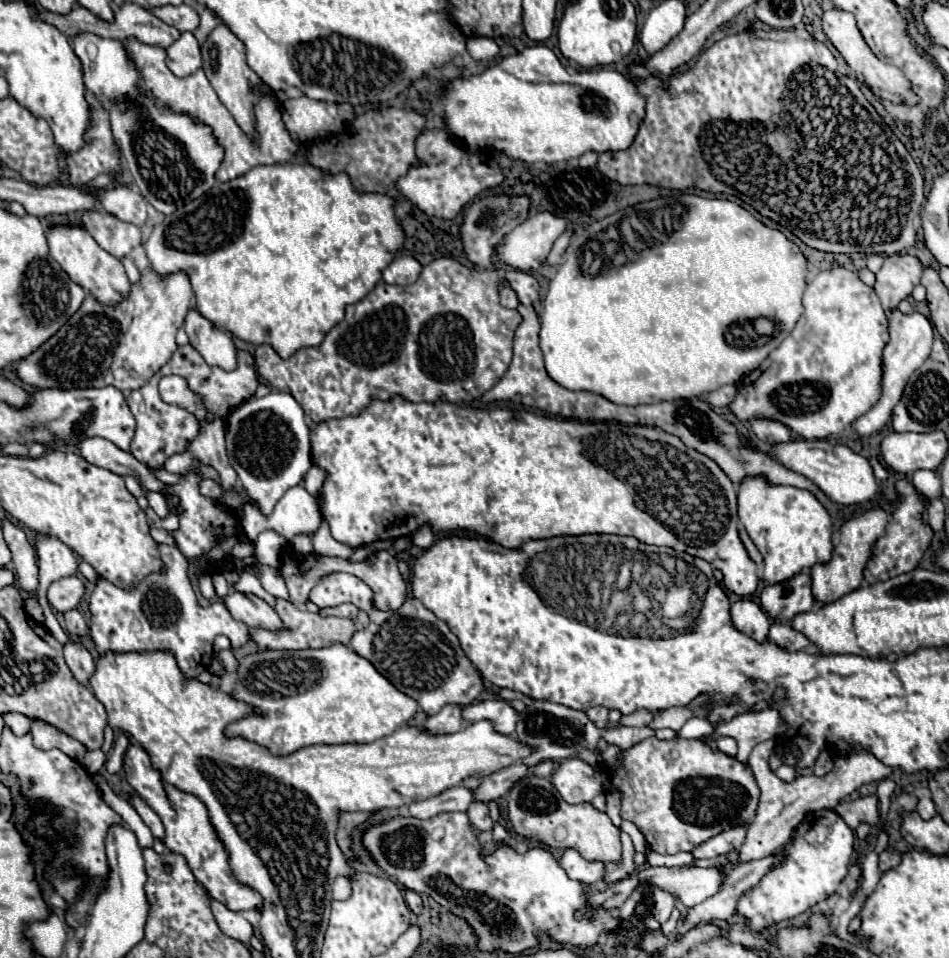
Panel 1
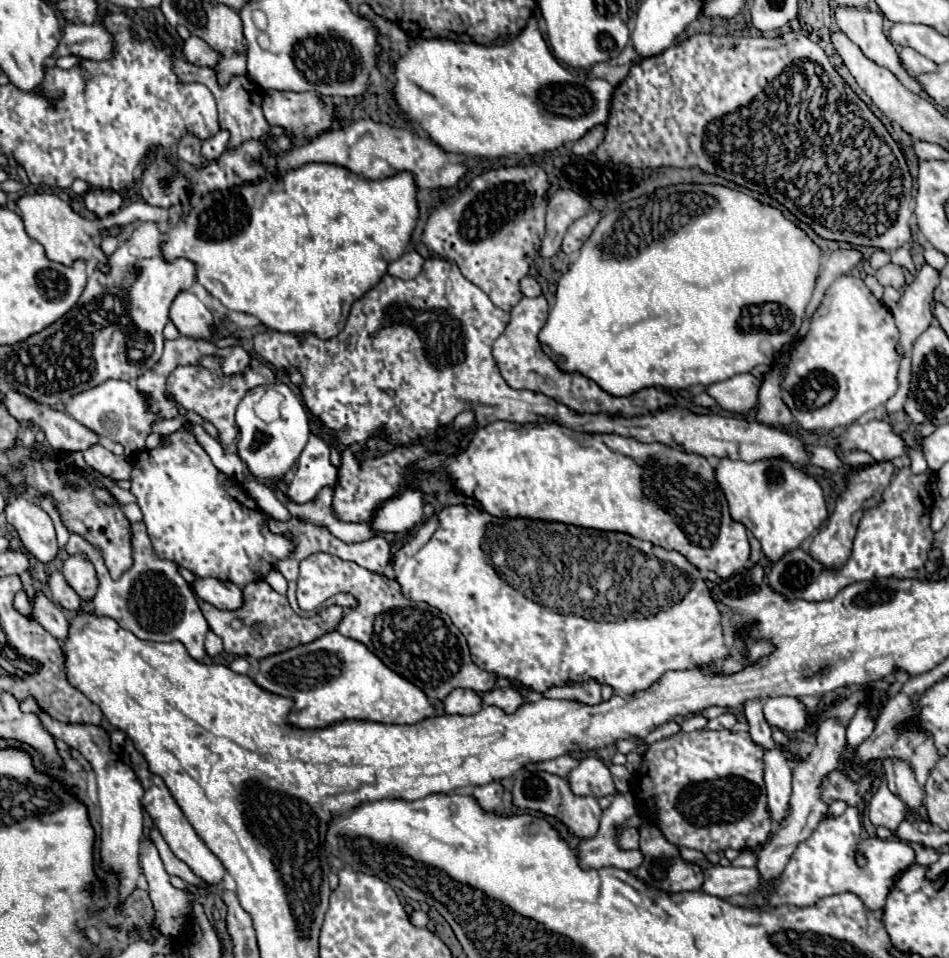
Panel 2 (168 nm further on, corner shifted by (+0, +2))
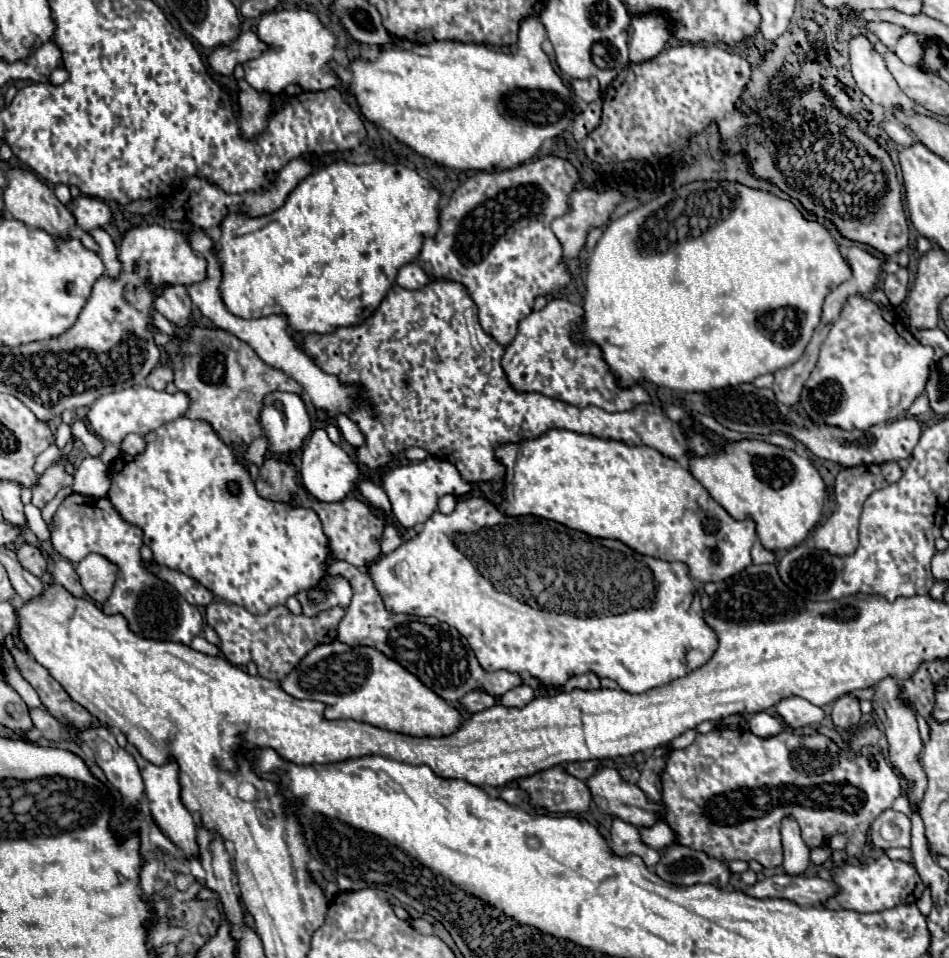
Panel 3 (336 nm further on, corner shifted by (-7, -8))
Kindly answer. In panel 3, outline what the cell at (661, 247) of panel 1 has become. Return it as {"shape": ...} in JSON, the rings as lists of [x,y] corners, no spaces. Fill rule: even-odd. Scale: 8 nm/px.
{"shape":[[[716,180],[690,182],[690,184],[684,184],[682,188],[674,190],[672,194],[662,194],[660,198],[654,198],[652,202],[642,204],[640,208],[636,208],[636,210],[632,210],[632,212],[628,212],[628,214],[624,214],[624,216],[612,220],[610,226],[602,232],[602,236],[600,236],[600,240],[598,240],[598,244],[596,244],[592,256],[590,256],[590,262],[588,262],[586,298],[584,298],[584,326],[582,326],[582,330],[580,330],[580,338],[590,340],[590,342],[596,342],[596,344],[602,348],[604,360],[612,366],[612,370],[616,370],[616,374],[620,374],[620,384],[622,384],[622,386],[628,386],[628,382],[638,382],[640,376],[642,376],[644,380],[648,380],[648,382],[654,382],[654,384],[660,384],[660,386],[666,386],[666,388],[672,388],[672,390],[680,390],[680,392],[708,392],[708,390],[716,390],[716,388],[724,388],[724,386],[738,386],[738,384],[744,384],[744,382],[752,382],[754,378],[758,378],[758,376],[762,376],[762,374],[772,374],[772,372],[776,372],[776,370],[780,370],[780,368],[788,368],[788,366],[792,366],[796,360],[800,360],[804,348],[808,346],[808,342],[810,342],[810,338],[812,338],[812,332],[814,332],[816,326],[820,324],[824,298],[828,296],[828,292],[830,292],[832,288],[836,288],[838,284],[846,282],[846,280],[850,278],[850,274],[852,274],[852,272],[850,272],[850,266],[848,266],[846,258],[840,254],[838,244],[834,242],[834,238],[830,236],[830,232],[826,230],[826,226],[820,224],[820,222],[810,222],[810,220],[806,220],[806,218],[802,216],[802,212],[800,212],[790,200],[776,198],[772,192],[748,188],[748,186],[744,186],[744,184],[728,182],[728,180],[724,180],[724,182],[716,182]],[[778,308],[792,308],[792,310],[796,312],[796,332],[794,332],[794,336],[800,336],[800,340],[798,340],[798,338],[796,338],[796,340],[786,340],[784,344],[782,344],[782,342],[774,342],[772,334],[760,324],[760,316],[764,316],[764,314],[768,314],[768,312],[774,312],[774,310],[778,310]]]}

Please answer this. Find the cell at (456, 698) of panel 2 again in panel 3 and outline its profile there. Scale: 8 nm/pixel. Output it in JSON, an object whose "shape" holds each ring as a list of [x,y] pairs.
{"shape":[[[470,690],[470,692],[462,698],[462,704],[464,704],[464,708],[466,708],[468,712],[476,714],[476,712],[482,712],[482,710],[494,706],[494,704],[496,704],[496,698],[494,698],[492,694],[488,694],[488,692],[484,692],[484,690]]]}

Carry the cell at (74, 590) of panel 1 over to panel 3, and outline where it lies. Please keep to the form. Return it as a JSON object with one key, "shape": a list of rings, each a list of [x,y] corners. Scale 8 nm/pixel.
{"shape":[[[88,554],[78,566],[76,572],[80,574],[80,582],[86,590],[86,594],[94,602],[106,602],[108,596],[112,594],[114,580],[118,574],[116,564],[106,560],[100,554]]]}

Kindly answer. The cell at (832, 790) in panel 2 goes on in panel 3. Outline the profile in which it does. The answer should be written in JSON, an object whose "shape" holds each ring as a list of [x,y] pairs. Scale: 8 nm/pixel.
{"shape":[[[858,724],[854,730],[852,730],[852,736],[856,738],[856,750],[854,746],[848,746],[846,750],[840,752],[838,744],[824,736],[824,734],[810,734],[810,742],[808,742],[808,736],[796,736],[796,734],[788,734],[788,732],[780,732],[778,736],[770,736],[770,738],[760,738],[756,734],[752,734],[750,730],[746,730],[746,734],[738,728],[714,728],[712,732],[708,734],[698,734],[696,740],[684,748],[684,750],[672,750],[670,756],[668,756],[668,762],[666,762],[666,770],[662,774],[662,800],[666,802],[668,806],[668,814],[666,814],[666,822],[668,826],[674,830],[676,834],[676,840],[678,844],[682,846],[688,846],[692,850],[704,850],[706,854],[712,854],[714,858],[720,858],[724,862],[730,862],[730,860],[756,860],[760,862],[764,868],[778,868],[782,864],[782,842],[780,842],[780,822],[782,818],[790,816],[798,822],[800,826],[800,832],[802,832],[802,840],[806,842],[808,848],[818,848],[818,846],[826,846],[830,842],[830,838],[834,834],[846,834],[848,836],[848,842],[846,842],[846,854],[848,858],[860,858],[862,856],[862,850],[866,846],[866,834],[872,826],[872,822],[886,810],[892,806],[892,802],[902,794],[902,774],[892,766],[888,766],[888,742],[886,742],[886,734],[884,730],[880,730],[876,724]]]}

